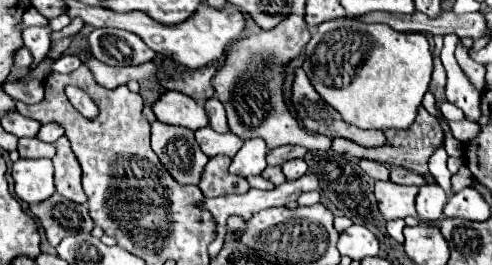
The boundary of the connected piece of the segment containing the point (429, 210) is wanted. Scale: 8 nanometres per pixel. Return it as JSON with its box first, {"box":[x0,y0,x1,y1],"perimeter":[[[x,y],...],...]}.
{"box":[417,184,447,224],"perimeter":[[[427,184],[417,194],[417,216],[423,224],[437,222],[447,204],[447,194],[439,184]]]}

